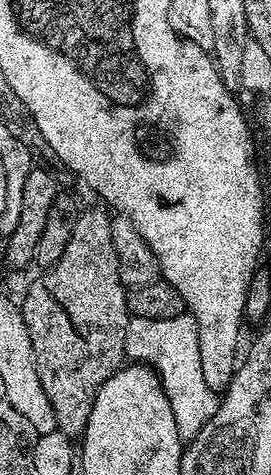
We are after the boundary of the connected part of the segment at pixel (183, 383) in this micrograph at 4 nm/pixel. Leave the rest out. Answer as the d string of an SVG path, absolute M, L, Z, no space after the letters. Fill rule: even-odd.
M184 311L173 319L141 319L131 317L125 327L125 354L132 362L150 365L159 375L169 407L179 428L179 440L190 443L213 419L220 398L205 379L199 350L199 328L194 316Z

